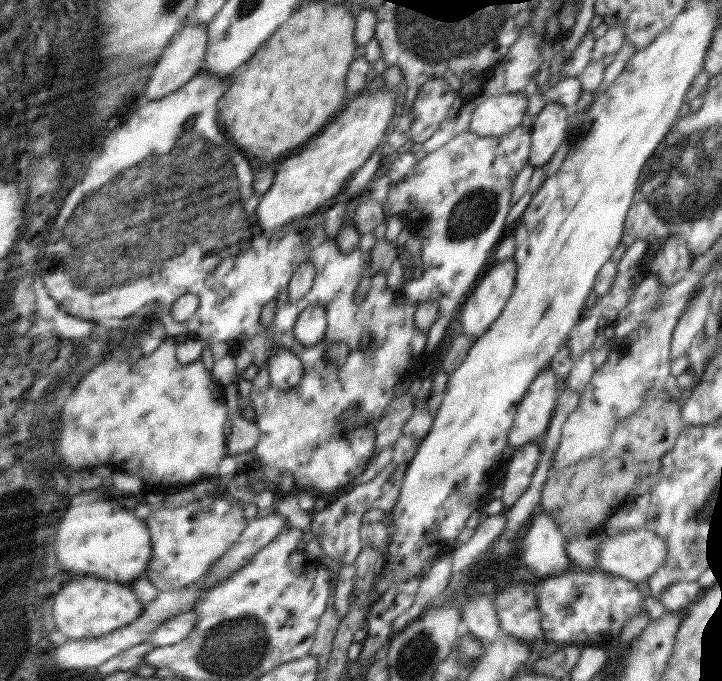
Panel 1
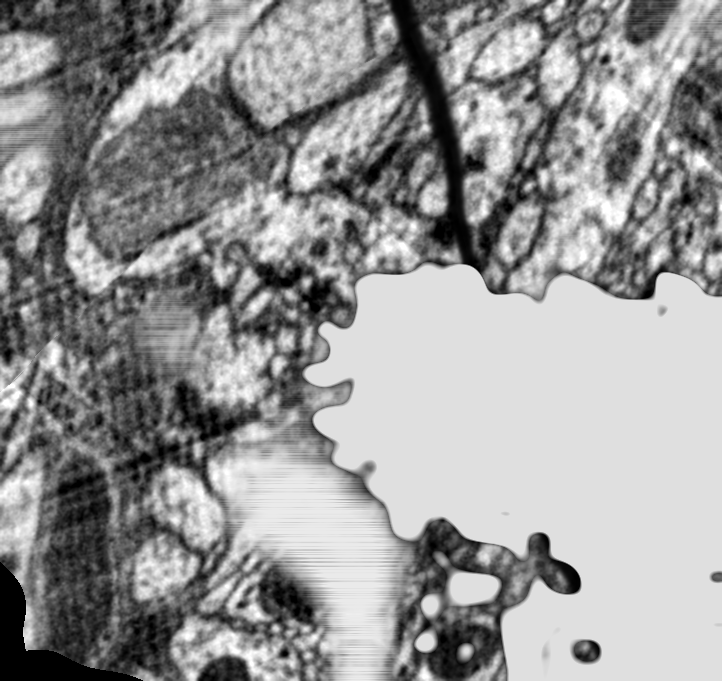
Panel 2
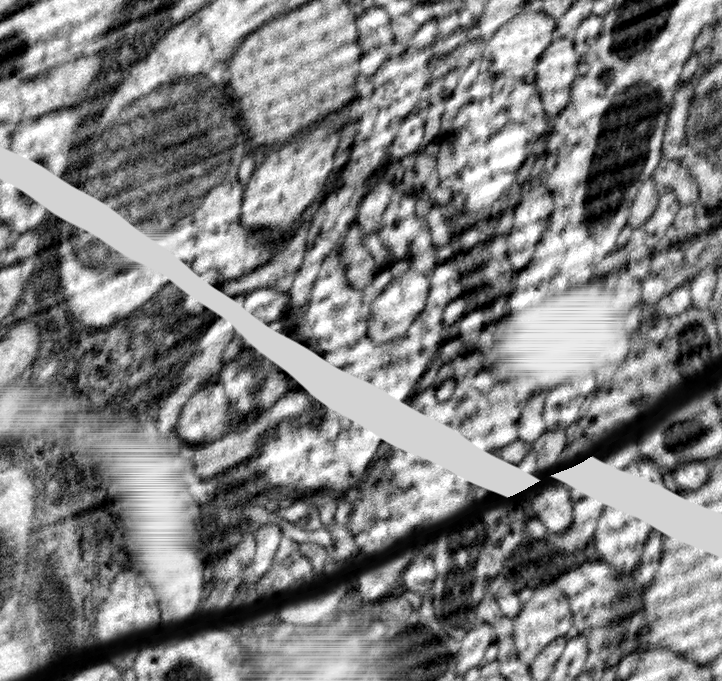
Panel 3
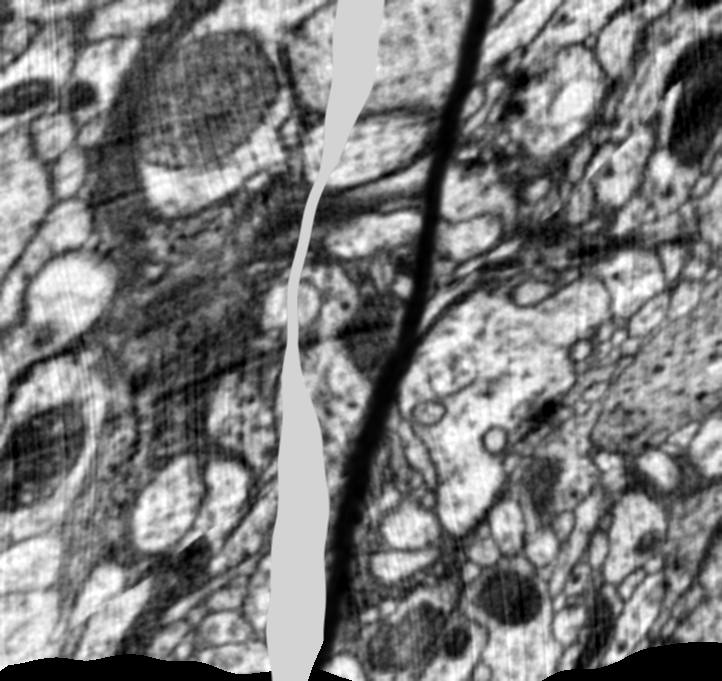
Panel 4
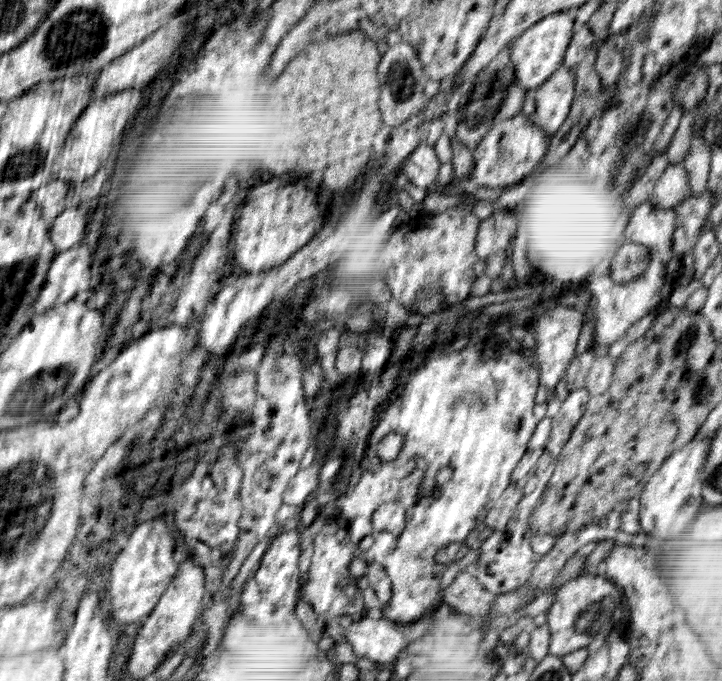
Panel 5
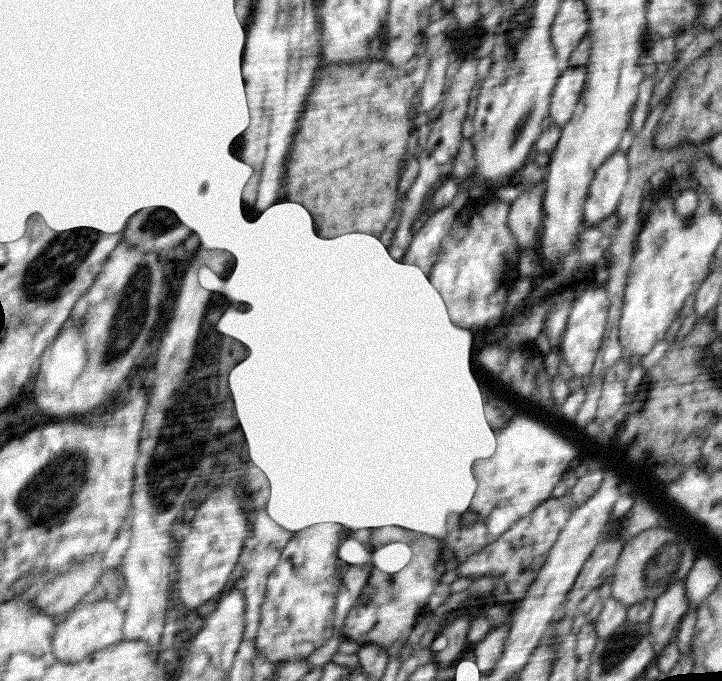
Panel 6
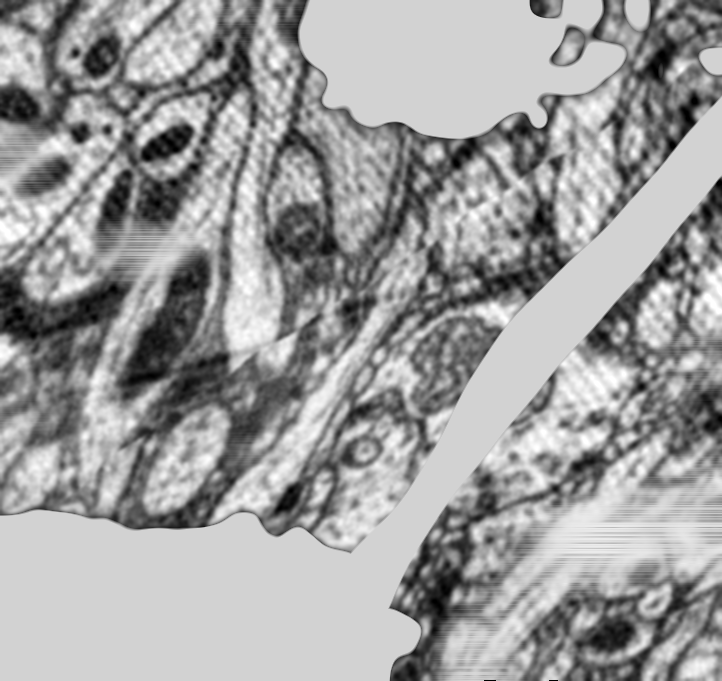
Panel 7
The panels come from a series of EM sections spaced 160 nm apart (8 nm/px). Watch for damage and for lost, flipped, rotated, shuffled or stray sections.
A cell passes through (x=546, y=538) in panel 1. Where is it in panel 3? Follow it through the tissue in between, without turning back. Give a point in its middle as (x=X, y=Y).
(x=554, y=508)

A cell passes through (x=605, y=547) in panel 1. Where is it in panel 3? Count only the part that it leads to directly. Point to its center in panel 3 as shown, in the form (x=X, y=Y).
(x=689, y=423)

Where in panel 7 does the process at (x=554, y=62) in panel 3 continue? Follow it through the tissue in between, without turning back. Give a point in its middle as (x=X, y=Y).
(x=571, y=46)

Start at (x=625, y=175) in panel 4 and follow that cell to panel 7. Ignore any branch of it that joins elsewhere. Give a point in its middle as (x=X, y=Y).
(x=634, y=134)

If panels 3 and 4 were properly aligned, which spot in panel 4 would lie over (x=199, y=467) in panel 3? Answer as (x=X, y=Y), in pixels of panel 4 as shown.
(x=272, y=351)

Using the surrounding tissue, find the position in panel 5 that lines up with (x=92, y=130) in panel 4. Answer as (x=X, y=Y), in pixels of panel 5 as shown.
(x=67, y=202)

